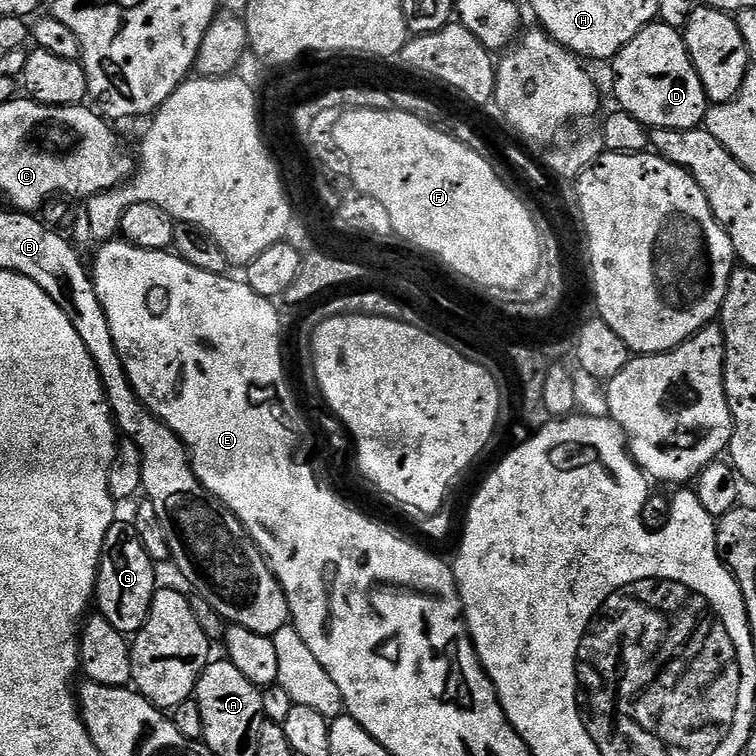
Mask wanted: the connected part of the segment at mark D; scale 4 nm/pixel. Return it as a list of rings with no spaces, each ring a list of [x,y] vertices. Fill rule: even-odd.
[[[663,22],[648,24],[614,58],[616,100],[626,114],[638,118],[645,128],[690,130],[701,127],[710,107],[702,78],[690,62],[681,29]]]

